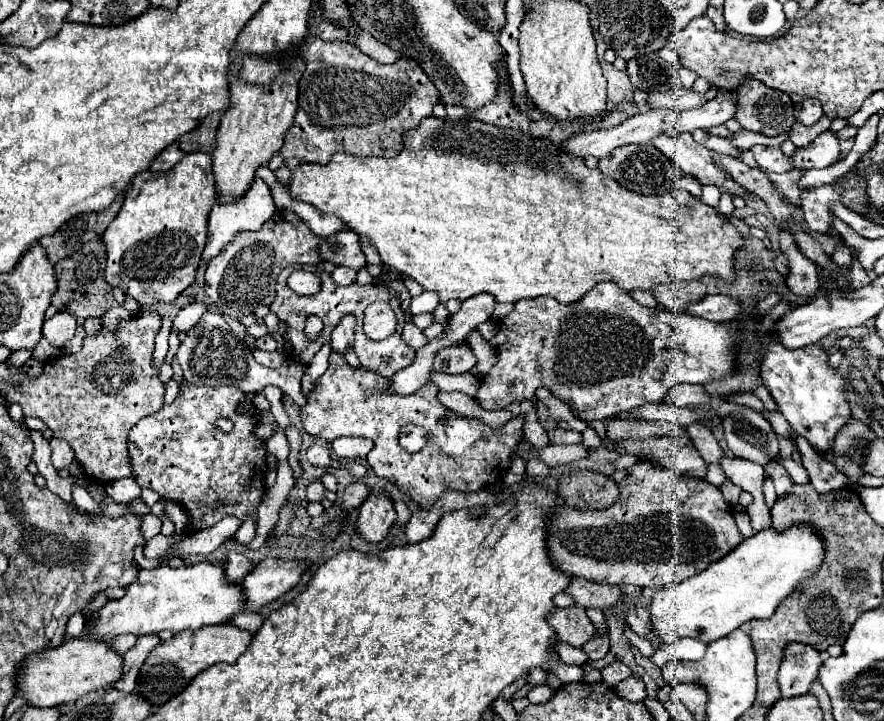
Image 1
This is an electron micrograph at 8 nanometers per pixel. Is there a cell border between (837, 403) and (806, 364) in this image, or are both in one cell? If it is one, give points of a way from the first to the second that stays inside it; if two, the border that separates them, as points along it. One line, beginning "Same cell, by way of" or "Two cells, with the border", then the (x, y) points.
Same cell, by way of (826, 375)

